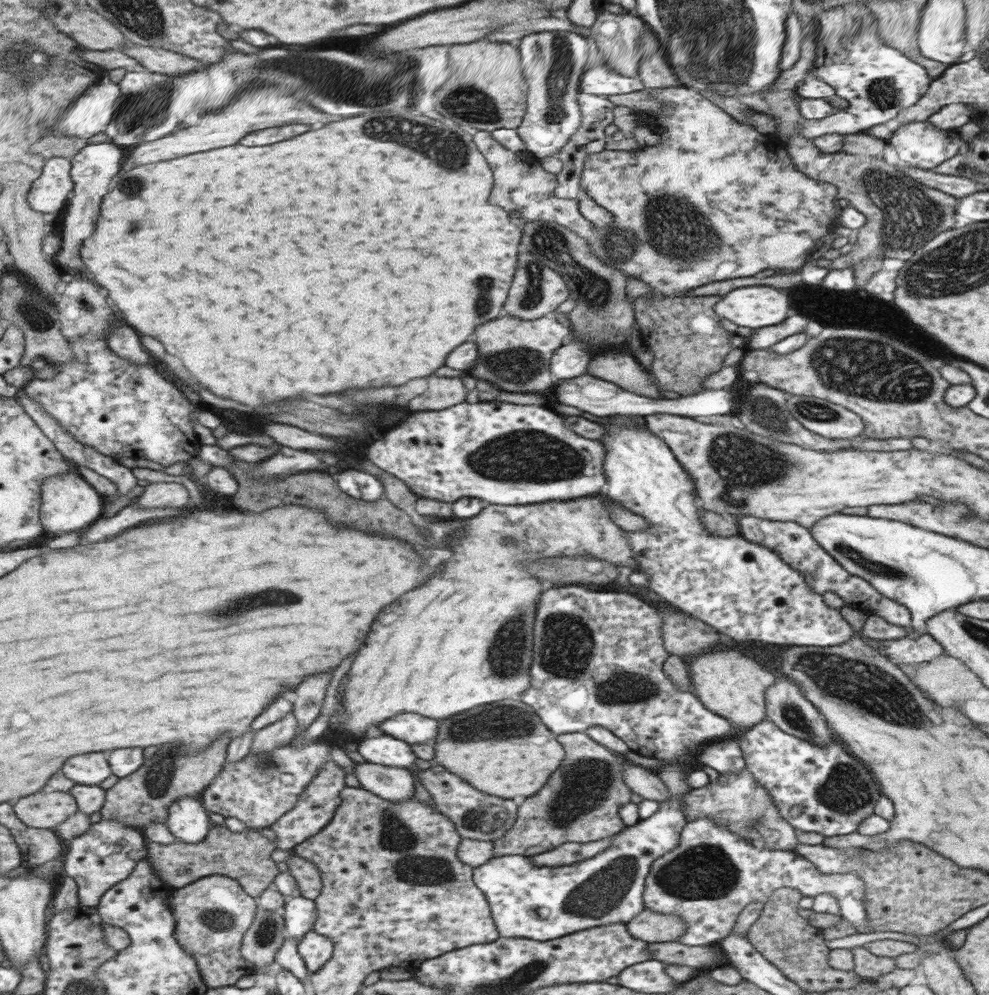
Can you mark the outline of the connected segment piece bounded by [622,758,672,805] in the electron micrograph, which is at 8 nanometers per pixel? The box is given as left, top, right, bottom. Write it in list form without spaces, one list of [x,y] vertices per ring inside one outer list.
[[[624,758],[622,765],[626,765],[626,784],[629,784],[630,788],[644,800],[654,800],[660,805],[662,802],[672,800],[672,792],[665,787],[663,780],[655,772],[634,766],[628,761],[624,762]]]

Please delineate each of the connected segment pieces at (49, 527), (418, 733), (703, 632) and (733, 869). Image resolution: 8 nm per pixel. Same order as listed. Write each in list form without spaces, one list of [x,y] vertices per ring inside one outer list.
[[[77,471],[50,477],[43,488],[42,520],[45,530],[60,537],[68,532],[80,532],[92,527],[103,516],[107,501],[108,499]]]
[[[414,712],[402,713],[402,716],[394,716],[386,719],[378,725],[385,735],[398,737],[398,740],[406,741],[411,747],[420,742],[432,741],[436,738],[436,730],[439,730],[438,722]]]
[[[661,601],[660,606],[663,612],[663,639],[665,640],[665,648],[670,655],[678,655],[689,659],[693,656],[699,655],[712,647],[720,645],[719,633],[712,627],[706,624],[705,621],[694,617],[693,615],[686,615],[680,609]]]
[[[699,818],[686,823],[686,832],[682,832],[682,844],[673,848],[674,852],[662,855],[653,863],[652,871],[645,881],[645,908],[662,914],[675,914],[686,923],[686,930],[679,936],[678,942],[690,946],[715,946],[726,938],[736,924],[738,914],[752,902],[769,902],[775,891],[780,888],[799,890],[803,897],[814,897],[817,894],[830,893],[841,904],[839,914],[854,924],[864,925],[869,918],[865,909],[865,892],[863,880],[854,873],[840,875],[824,875],[817,866],[806,857],[793,851],[774,850],[758,847],[756,844],[744,840],[740,836],[726,830],[724,825],[716,820]]]

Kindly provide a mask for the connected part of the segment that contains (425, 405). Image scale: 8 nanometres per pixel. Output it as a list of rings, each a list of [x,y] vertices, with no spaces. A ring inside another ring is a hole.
[[[430,376],[426,392],[410,400],[410,406],[406,408],[414,411],[444,410],[466,402],[467,393],[464,394],[464,384],[460,382],[460,378]]]

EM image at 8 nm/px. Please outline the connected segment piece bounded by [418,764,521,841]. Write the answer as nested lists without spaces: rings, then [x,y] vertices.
[[[435,764],[430,769],[419,772],[418,776],[430,794],[434,806],[440,813],[450,817],[462,839],[495,841],[503,837],[518,820],[519,798],[505,799],[482,794],[476,788],[468,786],[468,782],[464,782],[456,774],[450,774],[446,772],[446,768]]]

